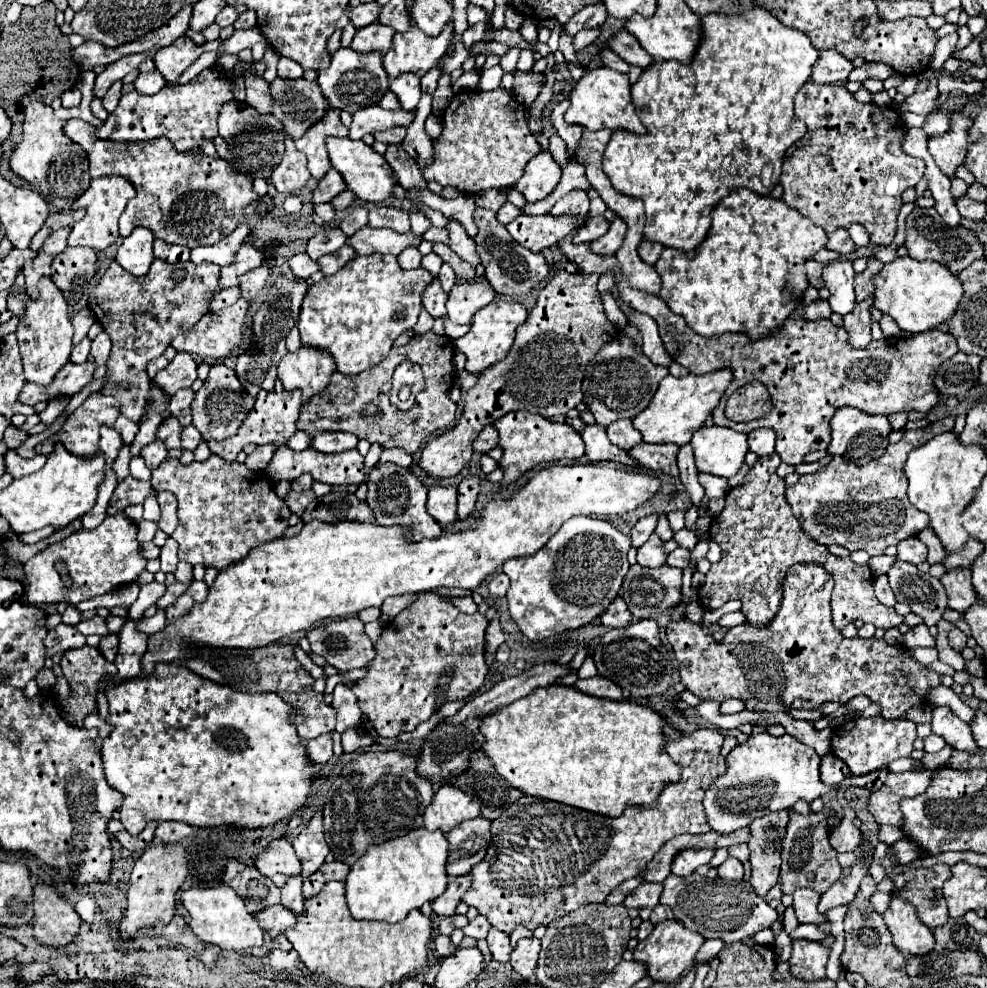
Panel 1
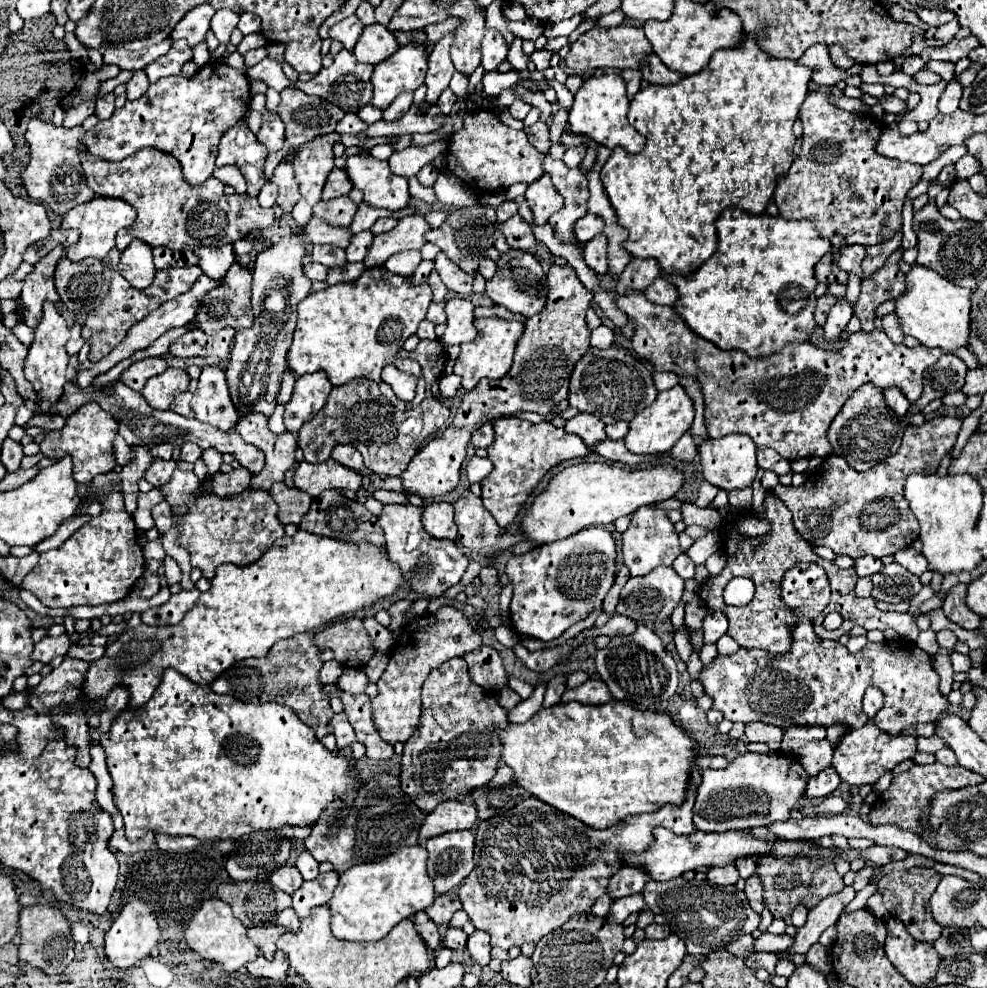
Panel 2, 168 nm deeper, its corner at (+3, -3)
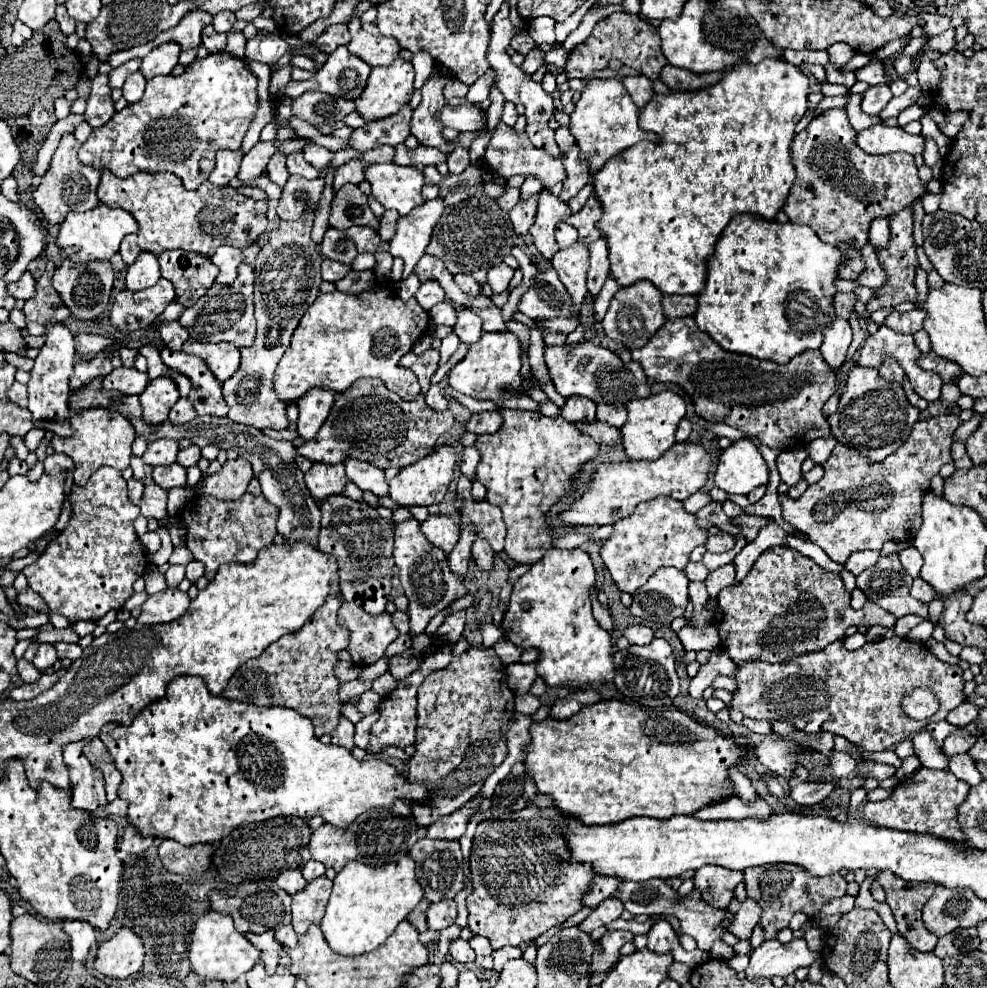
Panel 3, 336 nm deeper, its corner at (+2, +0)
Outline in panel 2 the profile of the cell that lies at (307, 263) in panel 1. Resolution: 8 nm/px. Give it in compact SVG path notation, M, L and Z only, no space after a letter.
M317 262L305 264L305 266L303 266L303 272L305 272L305 276L307 276L309 280L325 280L325 276L327 276L327 268L321 266L321 264L317 264Z

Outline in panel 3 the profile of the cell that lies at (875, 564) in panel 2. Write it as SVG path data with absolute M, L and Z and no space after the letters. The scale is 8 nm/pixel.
M856 551L856 553L850 555L850 559L846 561L844 567L846 567L850 573L860 575L864 569L872 567L874 561L878 561L878 557L880 557L878 551Z

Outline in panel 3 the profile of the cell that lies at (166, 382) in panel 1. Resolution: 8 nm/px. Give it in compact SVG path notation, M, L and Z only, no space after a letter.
M158 377L140 395L142 399L142 415L148 427L158 427L168 419L170 407L180 399L180 393L174 381L166 377Z

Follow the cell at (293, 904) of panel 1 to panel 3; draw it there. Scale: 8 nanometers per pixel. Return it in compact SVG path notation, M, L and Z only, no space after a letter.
M286 925L286 927L282 927L282 929L276 931L276 941L282 947L294 947L296 945L296 939L298 939L298 935L294 933L294 929L290 925Z

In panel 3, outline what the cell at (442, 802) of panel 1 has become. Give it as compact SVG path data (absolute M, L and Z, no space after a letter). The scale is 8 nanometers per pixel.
M462 807L454 813L438 819L434 825L430 825L426 829L426 837L428 839L440 839L440 841L458 841L464 835L466 825L472 819L472 815L474 815L472 809Z

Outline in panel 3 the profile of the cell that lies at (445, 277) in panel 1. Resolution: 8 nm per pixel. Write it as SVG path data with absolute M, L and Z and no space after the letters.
M426 281L420 285L416 293L416 301L422 305L422 309L430 311L436 303L446 301L446 295L444 295L444 289L436 281Z

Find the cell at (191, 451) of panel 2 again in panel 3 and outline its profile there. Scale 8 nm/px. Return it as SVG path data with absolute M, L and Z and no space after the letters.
M192 445L192 447L188 447L188 449L180 449L176 461L178 461L182 467L192 467L192 465L198 463L198 459L200 459L200 447L198 447L198 445Z

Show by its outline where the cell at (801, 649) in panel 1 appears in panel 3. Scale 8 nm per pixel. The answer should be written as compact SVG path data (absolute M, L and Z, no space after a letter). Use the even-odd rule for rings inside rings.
M900 637L880 639L880 641L870 641L870 643L866 643L864 647L860 647L858 651L846 651L846 649L842 647L842 641L834 641L834 643L830 643L830 645L828 645L826 649L822 649L822 651L806 653L806 655L794 657L792 661L782 661L782 663L750 661L750 663L744 663L742 667L738 667L736 681L738 681L738 691L734 693L734 701L732 701L730 707L742 711L746 717L750 717L750 719L766 719L766 721L786 721L786 723L794 725L798 731L804 731L804 733L828 731L828 733L832 733L832 735L840 735L840 737L844 737L844 739L856 743L856 745L864 747L866 751L886 751L886 749L890 749L892 745L896 745L896 743L900 743L900 741L904 741L904 739L912 739L912 737L914 737L916 733L920 733L932 719L934 719L934 721L942 721L942 719L946 719L946 715L948 715L954 707L958 707L958 705L964 701L964 683L966 683L964 677L962 677L962 669L960 669L958 665L948 665L948 663L940 661L936 655L932 655L930 649L928 649L926 645L922 645L922 643L912 643L912 641L908 641L908 639L900 639ZM920 685L934 689L934 693L936 693L936 697L938 697L938 701L940 701L940 709L938 709L938 713L936 713L932 719L926 719L926 721L910 719L908 715L904 715L904 711L902 711L902 707L900 707L900 699L902 699L902 695L908 693L908 691L912 691L912 689L916 689L916 687L920 687Z

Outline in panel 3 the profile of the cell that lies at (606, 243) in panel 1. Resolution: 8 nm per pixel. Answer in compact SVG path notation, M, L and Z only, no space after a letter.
M600 237L598 241L594 241L592 245L588 245L590 249L590 269L588 269L588 295L594 301L604 285L604 281L610 275L610 265L606 261L606 241L604 237Z

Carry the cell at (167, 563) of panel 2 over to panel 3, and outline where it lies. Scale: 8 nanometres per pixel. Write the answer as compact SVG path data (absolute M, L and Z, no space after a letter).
M170 565L170 569L166 571L166 585L176 587L184 579L184 569L184 565Z

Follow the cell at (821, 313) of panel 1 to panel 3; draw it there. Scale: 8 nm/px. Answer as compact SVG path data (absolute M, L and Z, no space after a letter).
M836 293L834 297L834 309L836 309L836 315L850 321L850 313L854 311L854 305L856 305L858 297L854 293Z

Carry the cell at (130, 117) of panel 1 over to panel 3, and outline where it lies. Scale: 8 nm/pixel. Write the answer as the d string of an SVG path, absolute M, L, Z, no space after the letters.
M226 51L210 53L204 59L196 59L192 65L184 69L182 75L158 75L152 77L146 85L146 91L140 101L126 105L122 111L114 113L112 119L94 129L88 141L78 151L78 157L84 165L94 169L110 169L116 177L130 177L138 171L146 173L174 173L182 179L186 189L198 189L214 171L216 153L220 149L236 151L242 145L242 139L256 115L258 109L258 77L246 65L244 59L232 57Z

